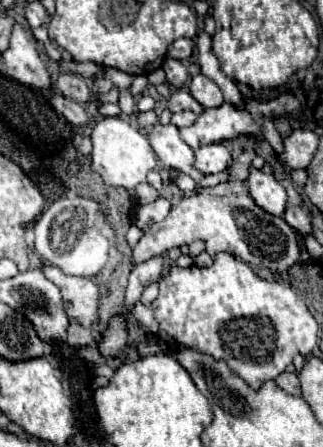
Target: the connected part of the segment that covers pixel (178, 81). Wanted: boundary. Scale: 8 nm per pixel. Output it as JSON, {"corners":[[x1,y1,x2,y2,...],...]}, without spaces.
{"corners":[[167,58,167,60,163,62,163,70,165,70,165,74,167,74,167,80,169,80,175,88,181,88,181,86,187,82,187,78,189,78,185,66,183,66,179,60,175,60,175,58]]}

